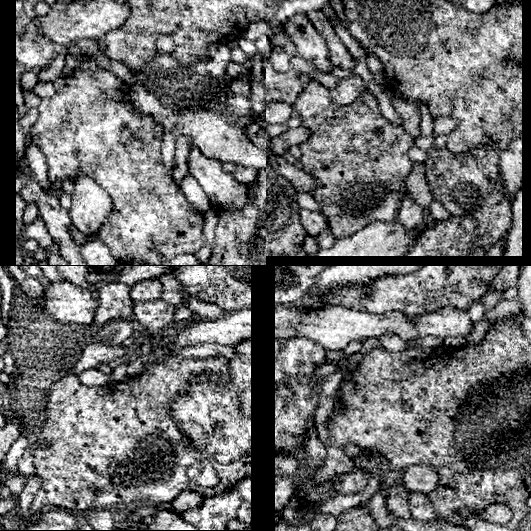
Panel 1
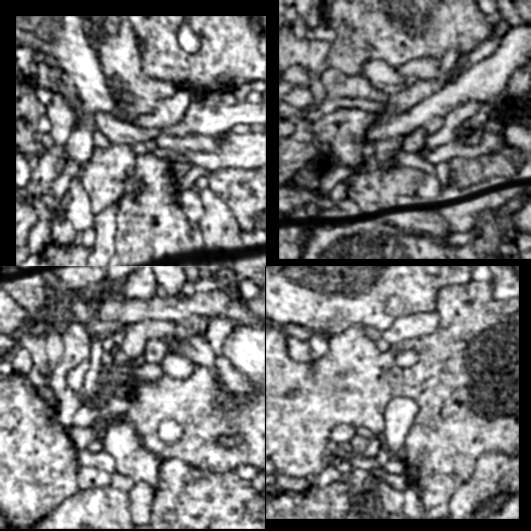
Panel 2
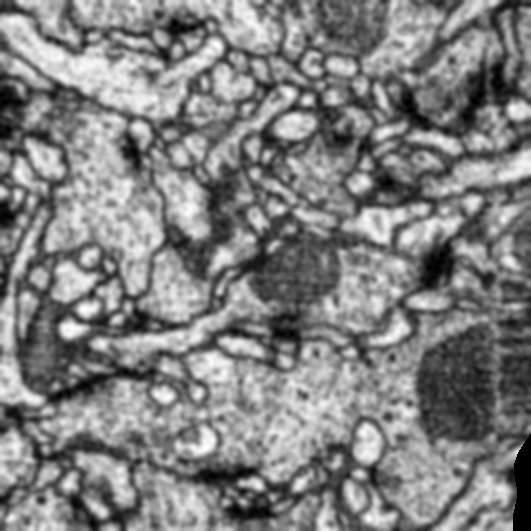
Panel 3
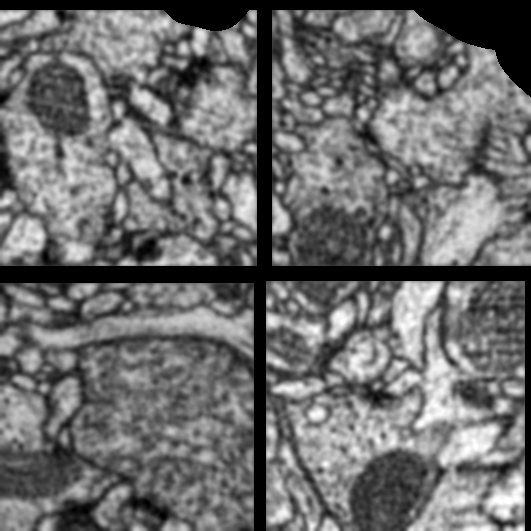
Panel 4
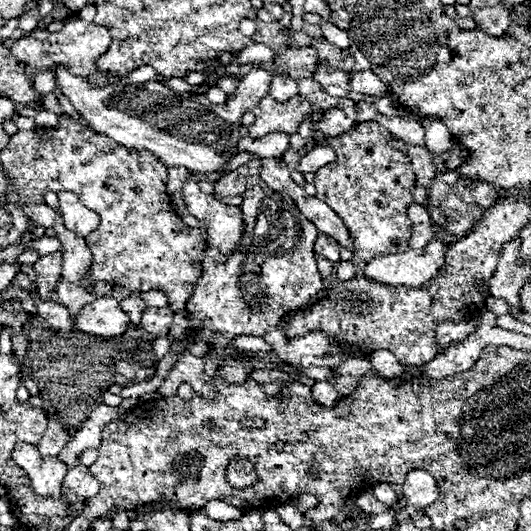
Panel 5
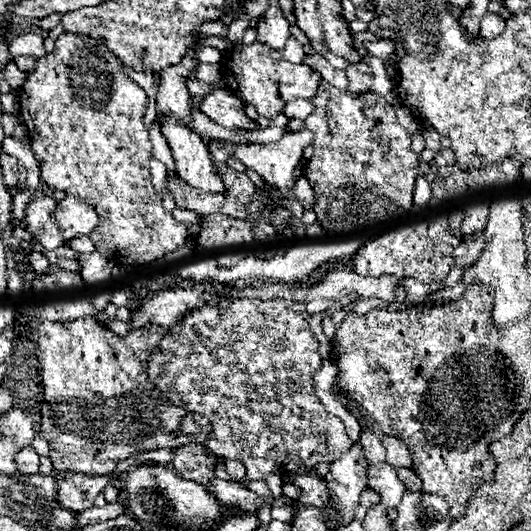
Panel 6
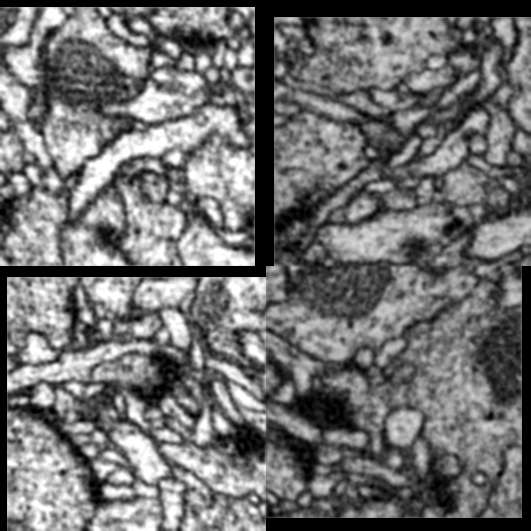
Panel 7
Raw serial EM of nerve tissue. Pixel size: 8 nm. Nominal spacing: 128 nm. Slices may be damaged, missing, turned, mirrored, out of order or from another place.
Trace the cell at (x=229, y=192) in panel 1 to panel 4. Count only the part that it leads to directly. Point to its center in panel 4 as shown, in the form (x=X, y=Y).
(x=134, y=147)

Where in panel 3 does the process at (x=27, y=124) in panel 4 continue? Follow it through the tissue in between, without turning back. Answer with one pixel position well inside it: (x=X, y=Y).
(x=104, y=198)

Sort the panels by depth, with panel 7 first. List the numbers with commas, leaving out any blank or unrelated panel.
7, 2, 3, 5, 1, 6, 4

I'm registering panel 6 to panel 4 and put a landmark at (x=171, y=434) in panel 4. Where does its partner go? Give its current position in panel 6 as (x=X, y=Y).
(x=227, y=383)

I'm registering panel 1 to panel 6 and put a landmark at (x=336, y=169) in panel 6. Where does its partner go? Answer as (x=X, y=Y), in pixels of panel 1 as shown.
(x=326, y=159)

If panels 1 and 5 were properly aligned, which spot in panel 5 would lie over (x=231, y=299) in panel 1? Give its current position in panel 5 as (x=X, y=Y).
(x=250, y=326)

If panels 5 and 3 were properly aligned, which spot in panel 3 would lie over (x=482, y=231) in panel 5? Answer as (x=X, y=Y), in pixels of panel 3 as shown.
(x=434, y=209)

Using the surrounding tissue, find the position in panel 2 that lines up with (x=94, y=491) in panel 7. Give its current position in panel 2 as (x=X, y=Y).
(x=77, y=477)

